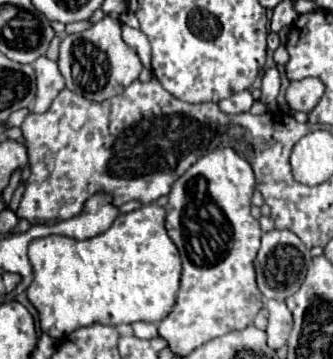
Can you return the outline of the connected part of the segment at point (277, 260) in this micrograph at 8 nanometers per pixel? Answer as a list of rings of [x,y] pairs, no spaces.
[[[270,230],[262,236],[262,246],[254,258],[254,268],[256,268],[256,282],[258,290],[262,292],[264,298],[274,298],[274,300],[286,300],[298,288],[302,286],[302,280],[306,276],[308,264],[312,256],[310,250],[302,244],[302,240],[290,232],[290,230]]]

